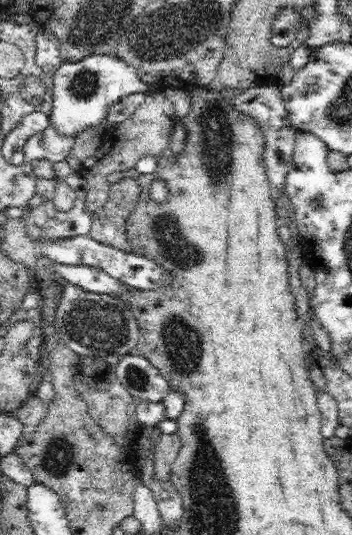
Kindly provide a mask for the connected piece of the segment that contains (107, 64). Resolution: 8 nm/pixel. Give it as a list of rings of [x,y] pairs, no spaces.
[[[93,53],[81,61],[63,61],[54,77],[50,123],[61,134],[75,137],[87,127],[106,126],[109,107],[131,93],[149,93],[148,83],[139,78],[136,69],[116,55]]]

